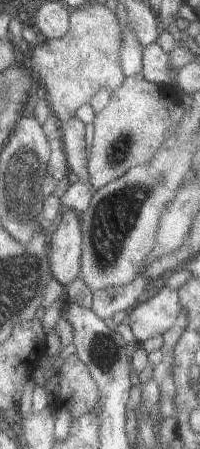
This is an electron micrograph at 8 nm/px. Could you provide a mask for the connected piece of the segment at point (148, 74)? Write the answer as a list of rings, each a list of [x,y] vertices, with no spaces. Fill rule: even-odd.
[[[155,42],[143,47],[139,73],[145,81],[174,86],[176,69],[170,67],[168,53],[164,53]]]

